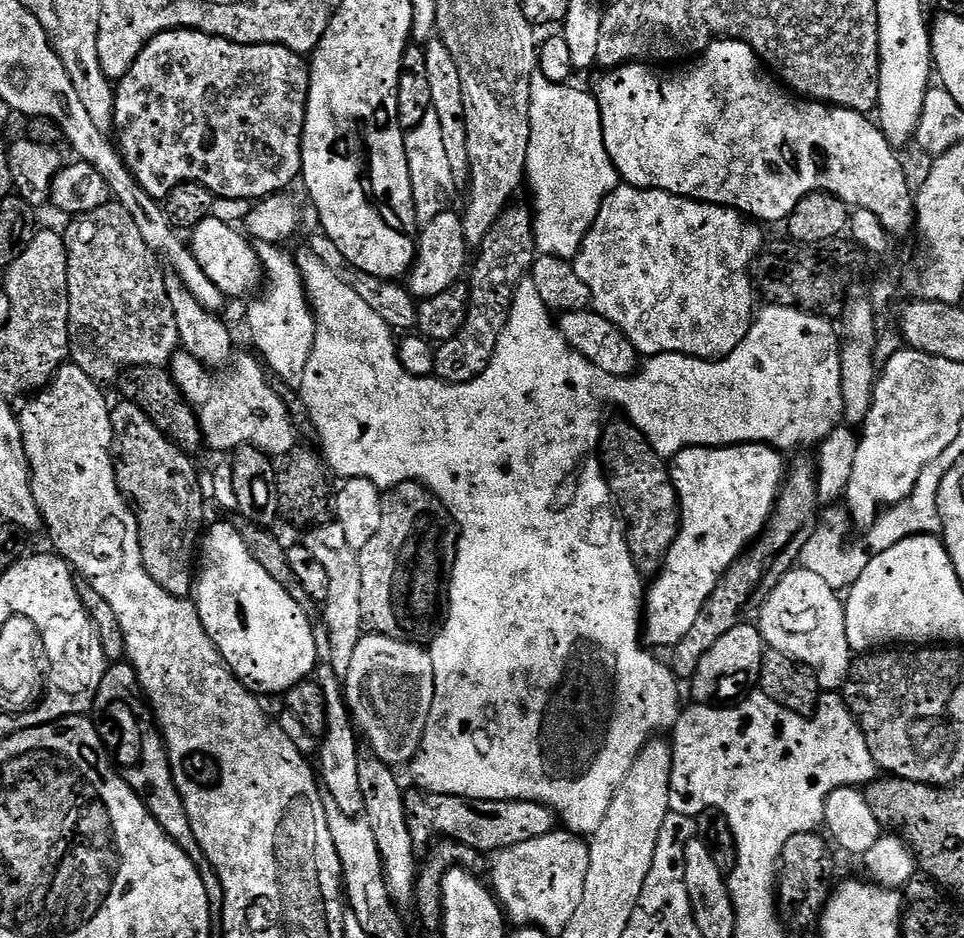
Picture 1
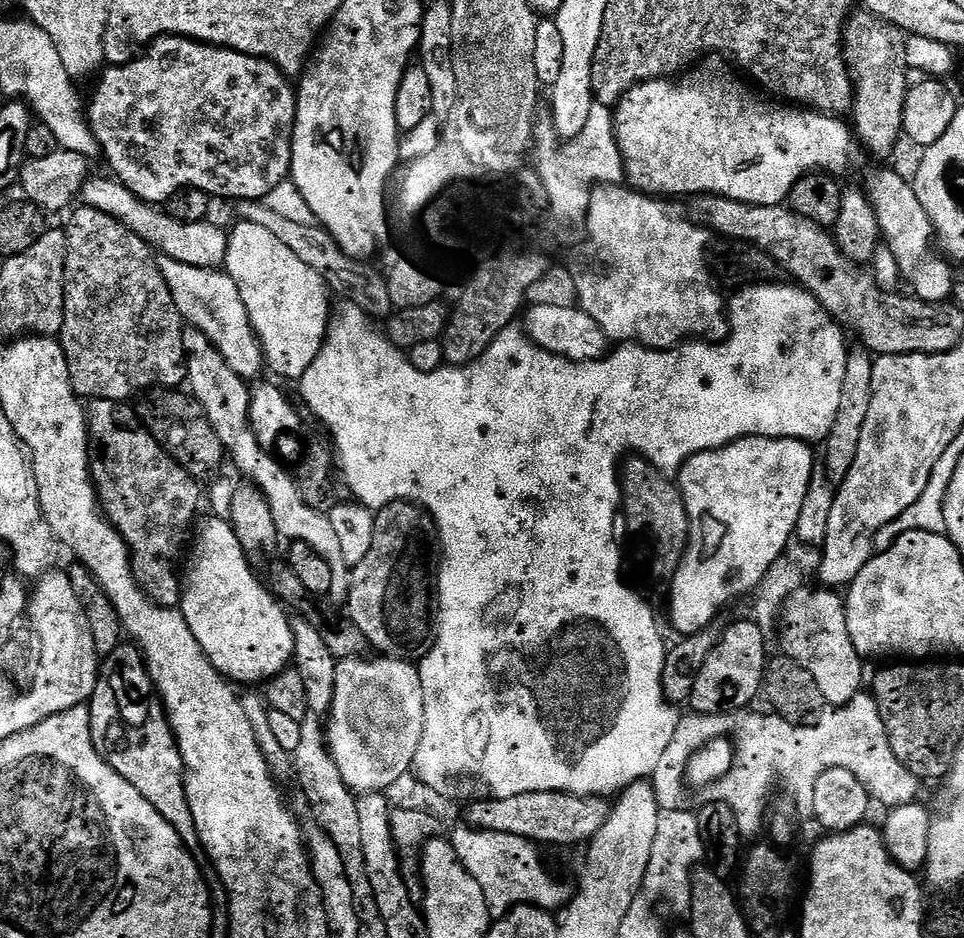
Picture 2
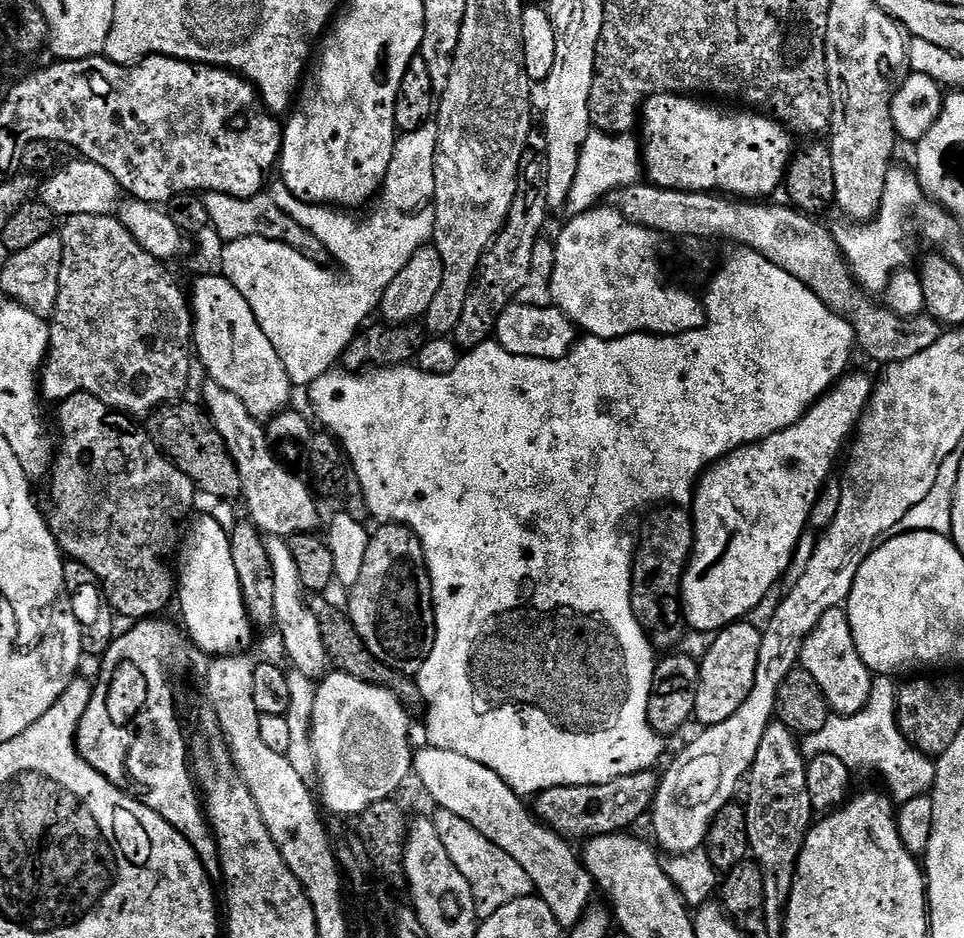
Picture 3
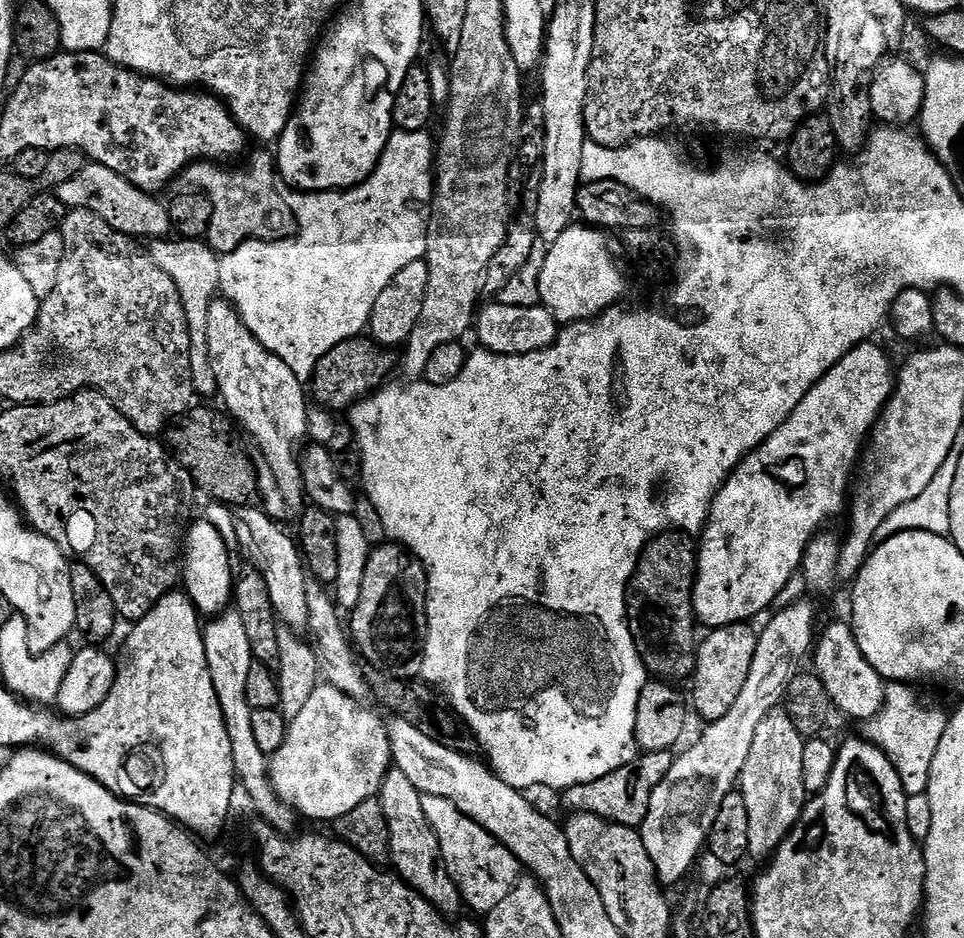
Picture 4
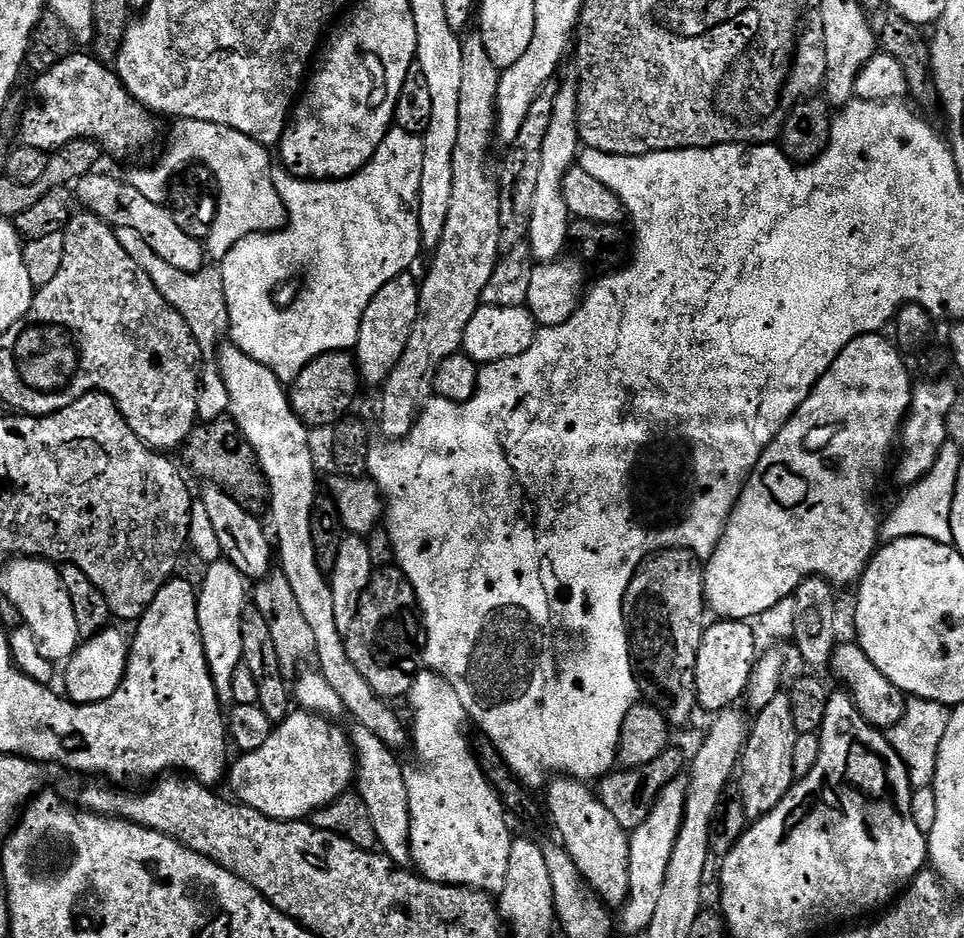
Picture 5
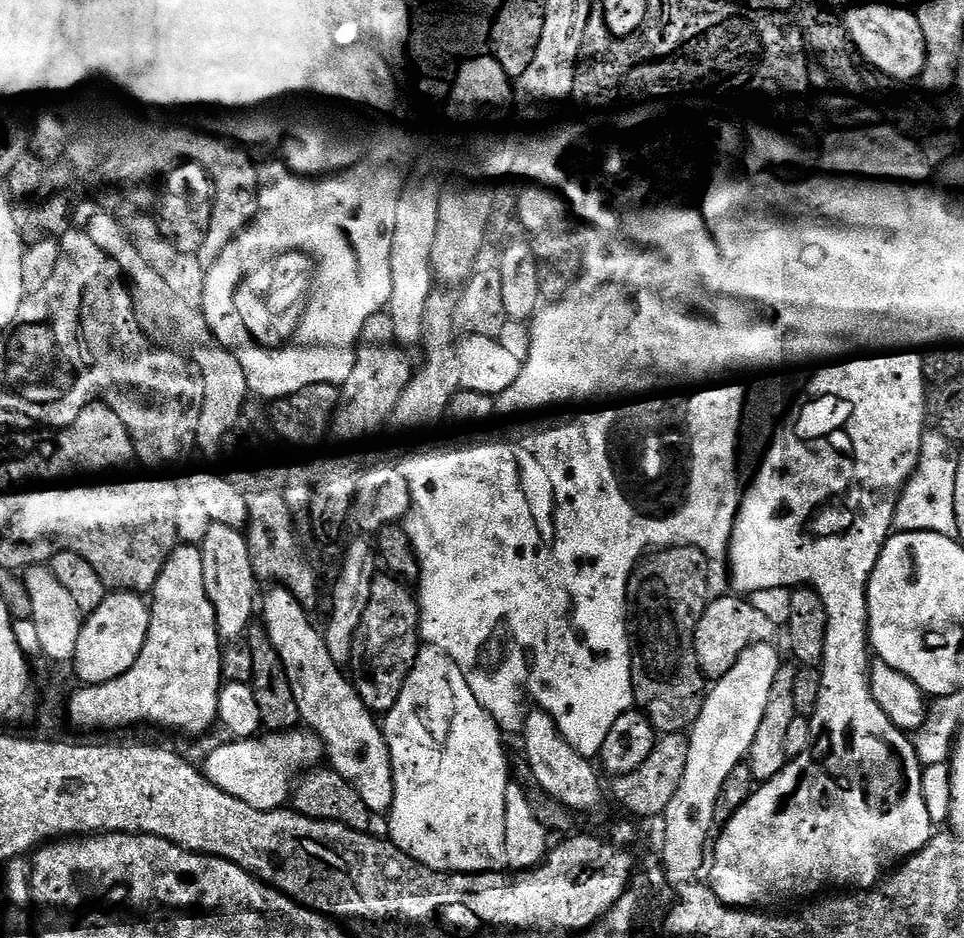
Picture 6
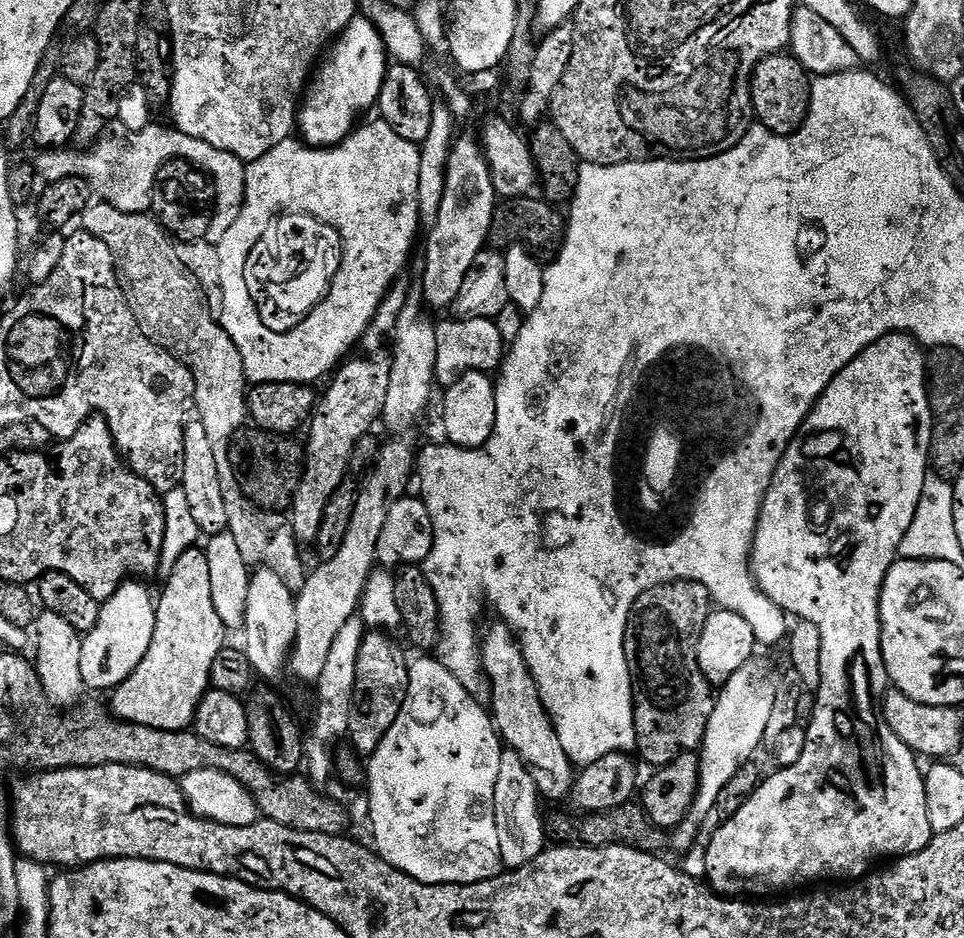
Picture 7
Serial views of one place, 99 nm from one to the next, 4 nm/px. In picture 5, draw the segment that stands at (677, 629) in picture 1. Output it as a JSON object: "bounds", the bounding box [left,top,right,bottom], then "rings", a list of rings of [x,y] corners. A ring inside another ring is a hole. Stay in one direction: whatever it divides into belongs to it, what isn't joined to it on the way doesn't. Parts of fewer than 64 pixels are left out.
{"bounds":[704,334,914,622],"rings":[[[873,334],[871,336],[856,336],[854,338],[854,342],[850,342],[846,346],[846,350],[842,350],[838,354],[838,358],[832,361],[830,367],[825,368],[824,372],[820,377],[818,377],[815,384],[811,385],[808,397],[806,399],[801,400],[800,405],[798,406],[798,410],[792,415],[786,423],[782,426],[782,430],[779,432],[776,437],[772,439],[770,442],[770,446],[765,450],[764,453],[760,455],[760,460],[752,467],[752,473],[749,474],[748,480],[744,483],[744,489],[740,491],[740,497],[736,499],[736,504],[732,508],[732,513],[728,516],[728,520],[724,523],[724,533],[722,534],[722,538],[718,542],[718,546],[714,550],[714,554],[710,557],[707,557],[706,563],[704,564],[704,602],[705,605],[710,609],[711,615],[713,612],[713,617],[722,619],[722,620],[742,620],[748,622],[752,616],[760,616],[764,611],[770,610],[772,606],[781,602],[782,599],[787,596],[793,595],[797,586],[804,581],[808,576],[823,576],[825,580],[828,581],[829,584],[833,586],[841,586],[840,584],[848,584],[851,582],[859,581],[860,577],[864,575],[864,570],[868,566],[868,562],[870,559],[870,553],[873,551],[874,544],[871,544],[868,540],[860,540],[856,541],[856,512],[860,512],[864,507],[868,504],[868,488],[872,488],[876,483],[880,480],[880,475],[883,474],[884,471],[889,471],[890,461],[894,456],[894,445],[897,443],[898,437],[900,435],[900,430],[904,422],[904,417],[908,415],[908,408],[912,405],[912,390],[914,387],[914,380],[911,380],[908,377],[908,368],[904,365],[905,357],[902,355],[900,348],[897,347],[895,343],[891,339],[888,340],[884,337],[884,334]]]}

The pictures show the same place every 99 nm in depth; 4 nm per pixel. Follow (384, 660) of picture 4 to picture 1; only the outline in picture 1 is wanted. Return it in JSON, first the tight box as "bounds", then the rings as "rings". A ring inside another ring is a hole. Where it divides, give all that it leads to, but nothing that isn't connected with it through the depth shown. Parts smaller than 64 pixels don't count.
{"bounds":[359,480,460,646],"rings":[[[408,480],[404,484],[387,489],[382,496],[382,522],[378,526],[378,534],[374,534],[374,538],[370,538],[370,542],[366,542],[366,546],[359,549],[360,565],[362,566],[362,614],[367,627],[373,633],[382,636],[398,638],[421,646],[431,645],[432,641],[436,639],[436,635],[444,629],[444,621],[448,615],[448,585],[452,583],[452,567],[456,561],[456,547],[459,541],[460,530],[456,527],[452,511],[434,495],[429,485]]]}

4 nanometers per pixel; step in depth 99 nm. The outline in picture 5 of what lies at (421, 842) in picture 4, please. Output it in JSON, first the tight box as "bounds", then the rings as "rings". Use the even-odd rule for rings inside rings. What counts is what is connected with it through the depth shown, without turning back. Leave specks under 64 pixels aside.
{"bounds":[350,726,410,866],"rings":[[[359,726],[353,729],[350,739],[356,753],[354,784],[358,795],[369,811],[370,822],[373,823],[374,834],[383,855],[390,857],[397,866],[407,865],[410,860],[410,802],[406,794],[404,768],[396,761],[397,753],[384,745],[370,730]]]}

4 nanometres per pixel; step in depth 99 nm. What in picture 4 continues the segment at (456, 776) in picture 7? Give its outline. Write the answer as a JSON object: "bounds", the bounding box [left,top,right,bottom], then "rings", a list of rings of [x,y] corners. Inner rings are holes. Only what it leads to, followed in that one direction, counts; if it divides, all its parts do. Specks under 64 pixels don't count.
{"bounds":[422,796,522,914],"rings":[[[424,796],[422,810],[438,838],[444,864],[460,887],[463,903],[481,914],[492,912],[494,906],[498,906],[498,902],[502,902],[502,898],[506,898],[506,894],[510,894],[512,887],[521,879],[522,865],[519,860],[486,829],[462,814],[454,802]]]}

